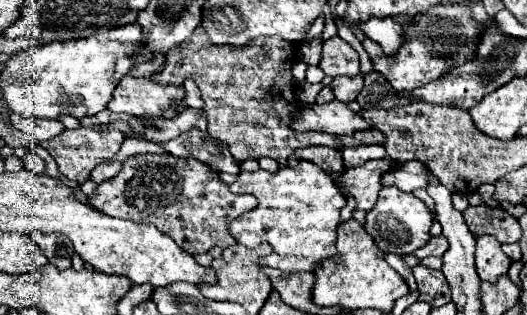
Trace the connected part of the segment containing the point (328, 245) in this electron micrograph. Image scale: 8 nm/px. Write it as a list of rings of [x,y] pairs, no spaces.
[[[301,160],[297,168],[281,168],[277,172],[239,172],[237,182],[229,188],[235,194],[253,194],[259,200],[259,206],[253,212],[233,220],[231,234],[239,244],[249,248],[259,246],[261,242],[269,242],[273,246],[273,252],[261,258],[261,266],[295,274],[315,272],[317,264],[323,260],[341,258],[335,248],[335,234],[341,222],[345,196],[337,188],[335,180],[317,164]]]

